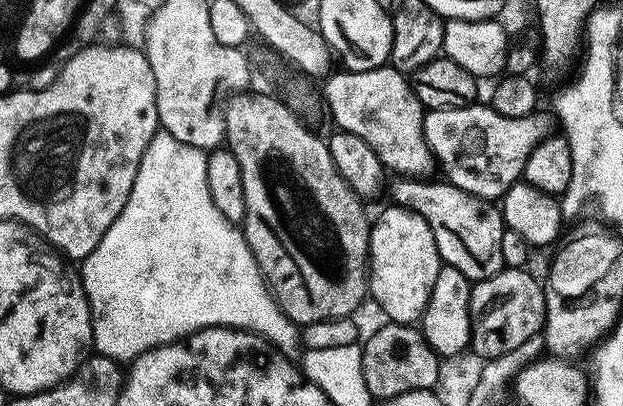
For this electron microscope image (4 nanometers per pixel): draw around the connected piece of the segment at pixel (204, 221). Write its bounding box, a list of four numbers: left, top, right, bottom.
[80,131,303,362]

